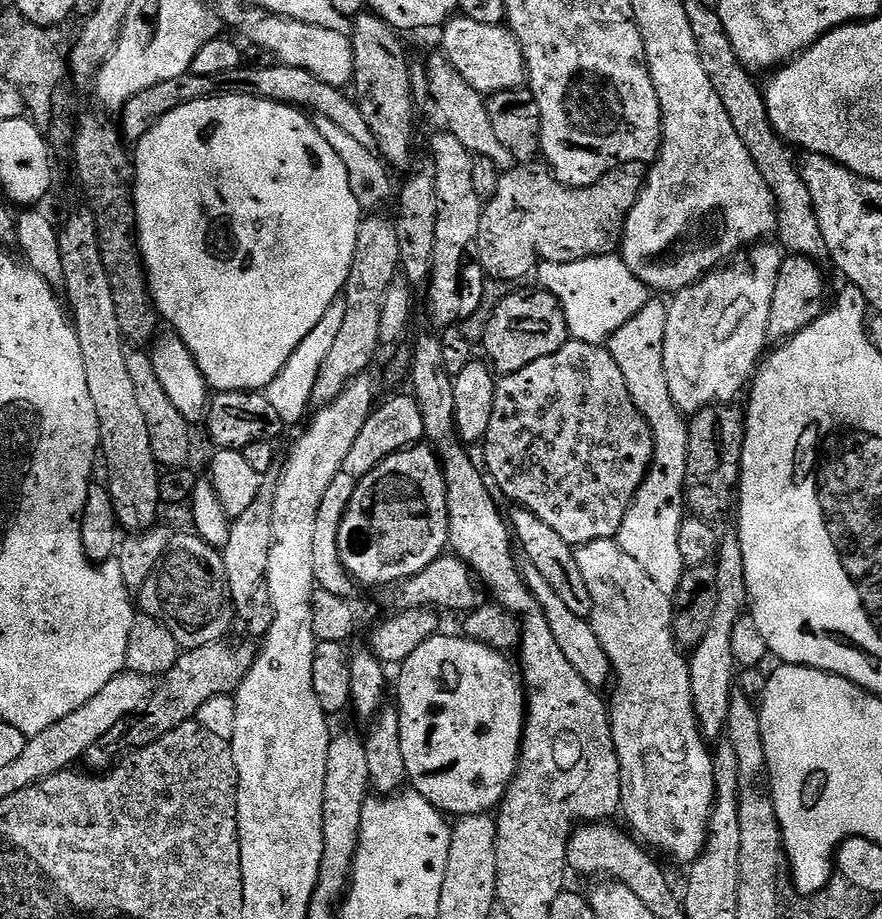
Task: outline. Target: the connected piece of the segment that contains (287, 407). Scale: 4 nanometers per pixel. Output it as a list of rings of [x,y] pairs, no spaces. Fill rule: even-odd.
[[[342,298],[335,300],[330,306],[330,310],[326,310],[322,322],[318,322],[318,326],[314,330],[310,330],[310,334],[306,334],[306,338],[302,338],[298,350],[294,350],[294,354],[290,354],[284,369],[276,375],[274,382],[268,384],[266,395],[270,406],[274,406],[274,410],[278,410],[278,418],[282,418],[285,426],[298,423],[307,414],[308,408],[310,409],[318,372],[322,370],[322,364],[326,362],[326,354],[330,354],[330,350],[333,349],[345,318],[346,302]]]

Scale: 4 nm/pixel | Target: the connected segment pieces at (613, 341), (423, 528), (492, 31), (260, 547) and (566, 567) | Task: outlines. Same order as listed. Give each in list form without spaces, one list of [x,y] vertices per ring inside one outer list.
[[[649,299],[648,304],[642,308],[621,330],[616,331],[607,344],[607,349],[623,377],[626,378],[627,389],[630,390],[630,398],[634,398],[634,406],[646,418],[646,422],[652,431],[654,438],[654,454],[652,455],[652,467],[648,469],[648,476],[642,482],[630,510],[620,527],[620,533],[614,538],[617,544],[654,578],[658,590],[662,590],[669,598],[675,597],[678,586],[685,574],[682,553],[678,550],[678,532],[686,515],[686,493],[684,483],[686,482],[686,458],[688,457],[688,426],[689,421],[685,413],[676,408],[674,398],[670,398],[670,386],[667,385],[665,367],[662,366],[662,346],[665,344],[666,318],[668,307],[664,302]]]
[[[413,446],[404,448],[400,452],[395,452],[393,456],[387,456],[378,467],[370,470],[360,480],[360,485],[354,490],[354,498],[350,498],[350,506],[342,518],[342,526],[338,530],[338,550],[340,551],[340,561],[344,569],[351,574],[353,581],[360,584],[392,584],[399,585],[401,582],[409,580],[411,576],[416,576],[422,570],[426,570],[436,561],[439,556],[445,555],[449,547],[448,542],[448,490],[444,477],[444,466],[440,462],[440,457],[431,447]]]
[[[453,18],[442,28],[444,34],[443,55],[462,74],[462,78],[474,90],[482,94],[505,92],[521,87],[526,80],[522,46],[507,27],[499,24],[483,24],[467,18]]]
[[[261,491],[260,497],[246,510],[246,514],[231,521],[232,529],[226,546],[222,549],[226,562],[226,578],[230,582],[230,594],[237,609],[247,610],[252,607],[254,594],[265,583],[270,562],[270,546],[274,542],[274,502],[273,493]]]
[[[519,506],[513,507],[511,510],[513,512],[512,516],[510,512],[510,527],[519,549],[522,552],[524,550],[528,555],[531,567],[536,568],[546,578],[546,582],[550,582],[550,586],[554,586],[554,590],[558,590],[558,596],[562,598],[562,602],[566,602],[569,610],[585,618],[591,617],[590,590],[586,586],[586,578],[582,578],[582,570],[578,570],[573,545],[567,544],[551,526],[546,526],[546,522],[542,522],[542,518],[538,518],[530,510]]]

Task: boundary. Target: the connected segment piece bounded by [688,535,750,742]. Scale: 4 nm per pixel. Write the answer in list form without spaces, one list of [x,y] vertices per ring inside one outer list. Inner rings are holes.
[[[725,535],[721,539],[720,551],[714,567],[718,574],[718,607],[714,613],[714,622],[710,622],[710,630],[706,630],[706,638],[702,638],[702,642],[691,649],[688,665],[700,733],[709,742],[719,741],[728,727],[732,693],[738,688],[738,665],[731,635],[734,633],[735,624],[750,608],[750,597],[746,586],[744,545],[739,535],[728,537]]]

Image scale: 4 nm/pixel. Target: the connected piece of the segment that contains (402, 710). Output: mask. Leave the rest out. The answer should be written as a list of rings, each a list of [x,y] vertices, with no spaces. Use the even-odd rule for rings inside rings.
[[[437,634],[431,636],[426,642],[422,642],[422,646],[418,646],[418,650],[414,650],[414,654],[410,654],[410,658],[406,658],[398,668],[398,672],[400,672],[398,711],[400,725],[402,726],[402,755],[406,758],[408,784],[415,792],[422,794],[422,798],[430,801],[439,812],[443,812],[449,817],[459,818],[479,812],[488,814],[499,809],[516,773],[516,766],[520,762],[520,744],[524,741],[524,721],[526,719],[526,689],[518,675],[517,665],[513,661],[511,664],[505,653],[495,652],[490,646],[486,646],[477,640],[470,640],[463,634],[457,634],[457,636],[444,635]]]

